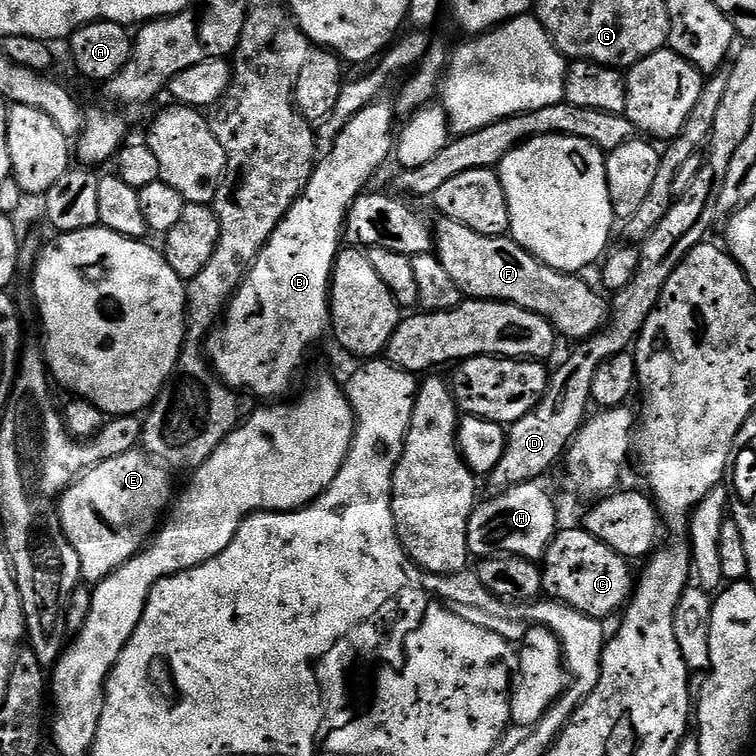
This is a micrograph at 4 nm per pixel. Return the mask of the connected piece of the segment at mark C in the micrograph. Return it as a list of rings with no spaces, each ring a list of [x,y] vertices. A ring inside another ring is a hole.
[[[583,526],[561,527],[548,543],[542,557],[544,592],[553,601],[565,604],[595,620],[603,621],[627,605],[634,591],[634,568],[622,554],[610,550]]]

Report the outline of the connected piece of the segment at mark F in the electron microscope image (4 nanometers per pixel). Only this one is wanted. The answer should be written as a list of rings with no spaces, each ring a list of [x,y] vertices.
[[[437,215],[431,225],[434,255],[443,268],[450,273],[450,279],[458,286],[461,297],[470,300],[500,300],[504,304],[513,304],[519,308],[530,310],[542,318],[546,318],[561,337],[571,342],[588,339],[600,331],[610,319],[610,304],[599,291],[595,292],[579,275],[570,272],[559,272],[546,266],[538,258],[534,258],[521,244],[508,236],[487,236],[478,234],[478,230],[470,230],[470,226],[462,226],[462,222],[454,222],[454,218]]]

